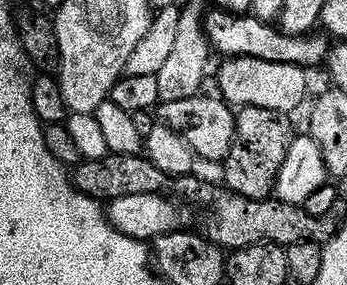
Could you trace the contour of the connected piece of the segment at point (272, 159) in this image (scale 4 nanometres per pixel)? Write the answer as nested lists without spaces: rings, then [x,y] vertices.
[[[243,107],[236,115],[236,135],[228,157],[222,163],[227,189],[233,194],[259,202],[271,199],[276,189],[278,172],[286,164],[286,152],[294,137],[293,119],[270,108]]]

